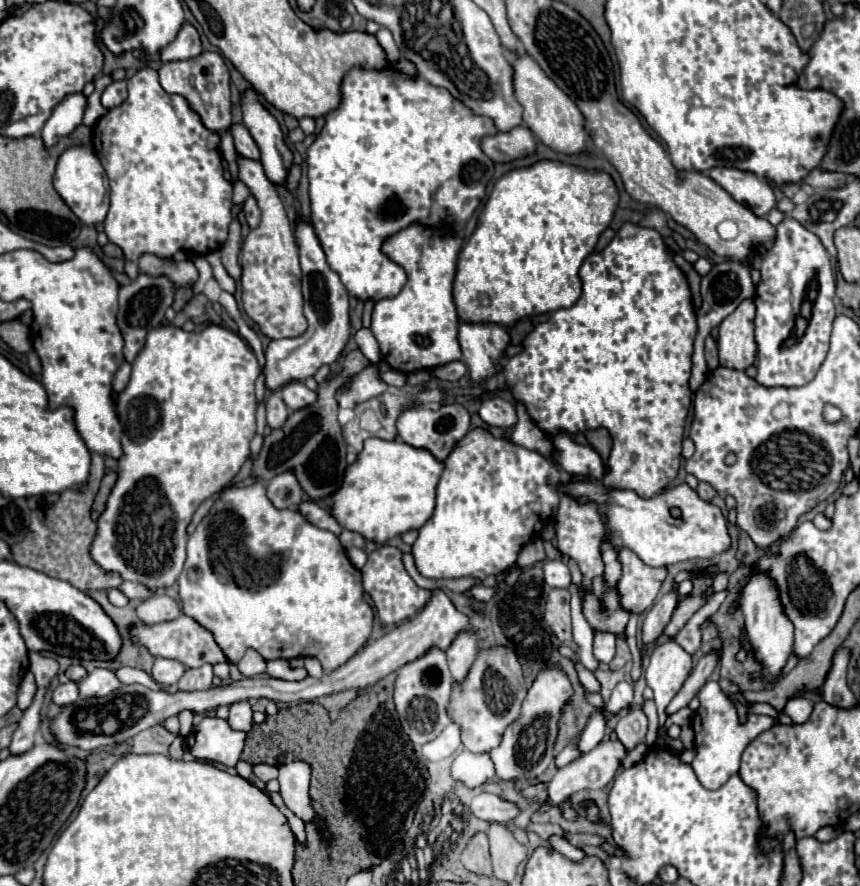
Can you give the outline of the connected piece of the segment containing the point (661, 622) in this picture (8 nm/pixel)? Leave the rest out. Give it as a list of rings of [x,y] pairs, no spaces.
[[[674,584],[674,592],[662,596],[644,616],[644,622],[642,622],[642,656],[648,650],[648,646],[652,646],[656,642],[656,638],[662,636],[666,624],[672,618],[674,608],[676,608],[676,584]]]

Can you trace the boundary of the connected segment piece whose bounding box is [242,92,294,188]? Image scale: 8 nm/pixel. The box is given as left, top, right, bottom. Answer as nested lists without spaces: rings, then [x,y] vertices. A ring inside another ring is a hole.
[[[246,92],[242,96],[242,112],[244,112],[244,126],[250,130],[252,138],[260,148],[260,162],[268,180],[272,180],[274,186],[284,188],[294,156],[284,142],[280,124],[258,102],[254,92]],[[262,152],[264,152],[264,160],[262,160]]]

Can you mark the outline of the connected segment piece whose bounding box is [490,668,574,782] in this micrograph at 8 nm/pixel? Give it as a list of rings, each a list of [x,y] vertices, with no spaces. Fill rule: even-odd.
[[[544,668],[540,676],[532,682],[526,700],[522,702],[522,714],[518,720],[514,720],[504,736],[500,746],[496,746],[490,756],[496,766],[496,774],[502,780],[536,780],[544,774],[544,770],[552,764],[552,750],[558,738],[558,722],[562,716],[562,710],[572,700],[572,684],[568,680],[568,674],[562,668]],[[518,750],[522,750],[522,760],[518,760]]]

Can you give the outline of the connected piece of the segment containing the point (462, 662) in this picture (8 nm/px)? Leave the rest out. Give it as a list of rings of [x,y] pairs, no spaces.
[[[474,630],[460,632],[460,636],[456,636],[456,640],[452,640],[450,648],[446,650],[446,656],[448,656],[448,666],[452,672],[452,678],[456,682],[464,680],[476,654],[478,654],[478,640],[476,640]]]

